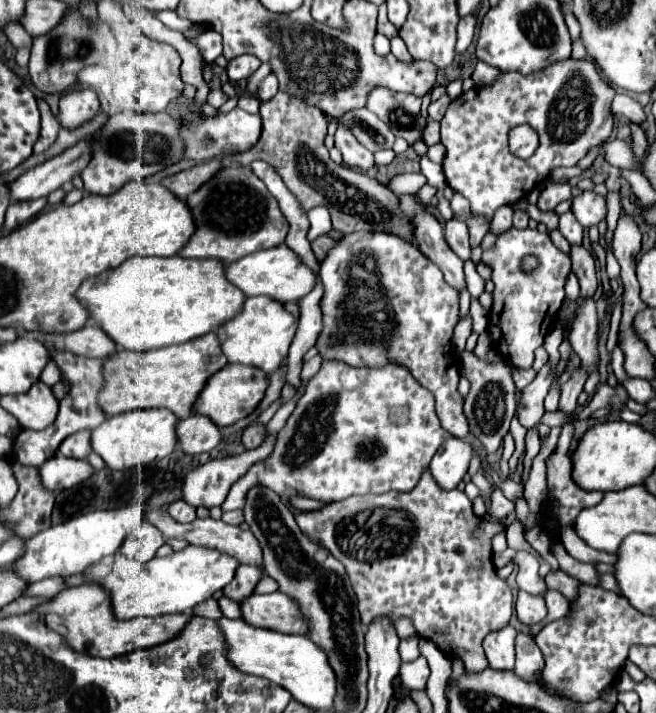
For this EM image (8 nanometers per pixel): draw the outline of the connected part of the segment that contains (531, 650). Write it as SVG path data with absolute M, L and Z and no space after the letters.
M518 633L514 673L528 683L536 683L536 675L542 669L544 669L544 659L542 659L542 651L534 643L534 637L528 633Z

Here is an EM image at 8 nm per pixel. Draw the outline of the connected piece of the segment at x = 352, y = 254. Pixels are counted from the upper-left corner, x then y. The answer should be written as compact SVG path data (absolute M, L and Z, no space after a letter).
M360 231L360 233L350 233L350 235L344 235L342 241L336 243L336 247L328 253L326 261L320 263L320 277L322 277L322 283L324 283L324 297L322 297L322 315L324 315L324 331L316 343L316 347L320 349L320 355L324 359L336 359L336 361L344 361L344 363L350 363L354 367L382 367L386 365L388 361L394 361L394 363L400 363L404 367L410 369L410 373L414 375L414 379L424 385L428 391L432 391L432 395L436 397L436 413L438 413L438 419L442 423L442 427L454 437L464 439L468 436L468 422L464 419L464 413L462 413L462 397L458 393L458 379L460 379L460 365L458 365L458 355L454 353L452 349L452 331L458 323L458 293L444 281L444 275L442 271L428 259L424 257L416 245L400 239L400 237L394 237L390 233L368 233L368 231Z

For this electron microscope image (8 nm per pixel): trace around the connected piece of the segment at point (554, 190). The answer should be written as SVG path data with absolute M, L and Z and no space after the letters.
M550 183L542 193L540 193L540 199L538 199L538 207L542 211L550 211L554 209L560 201L564 199L570 199L572 193L570 193L570 185L560 185L560 183Z

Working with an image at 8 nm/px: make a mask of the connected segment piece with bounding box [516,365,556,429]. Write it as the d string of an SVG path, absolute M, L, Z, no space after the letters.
M544 365L536 379L522 389L522 395L518 399L518 409L516 409L516 415L518 415L518 421L520 425L524 425L526 429L538 425L538 421L542 419L544 415L544 397L548 395L550 391L550 383L552 383L552 377L554 377L554 367L550 365Z

